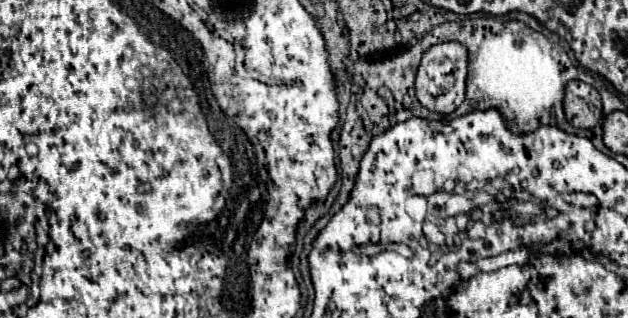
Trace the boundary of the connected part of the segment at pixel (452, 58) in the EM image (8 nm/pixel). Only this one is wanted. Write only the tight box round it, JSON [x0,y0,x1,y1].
[416,41,468,113]

